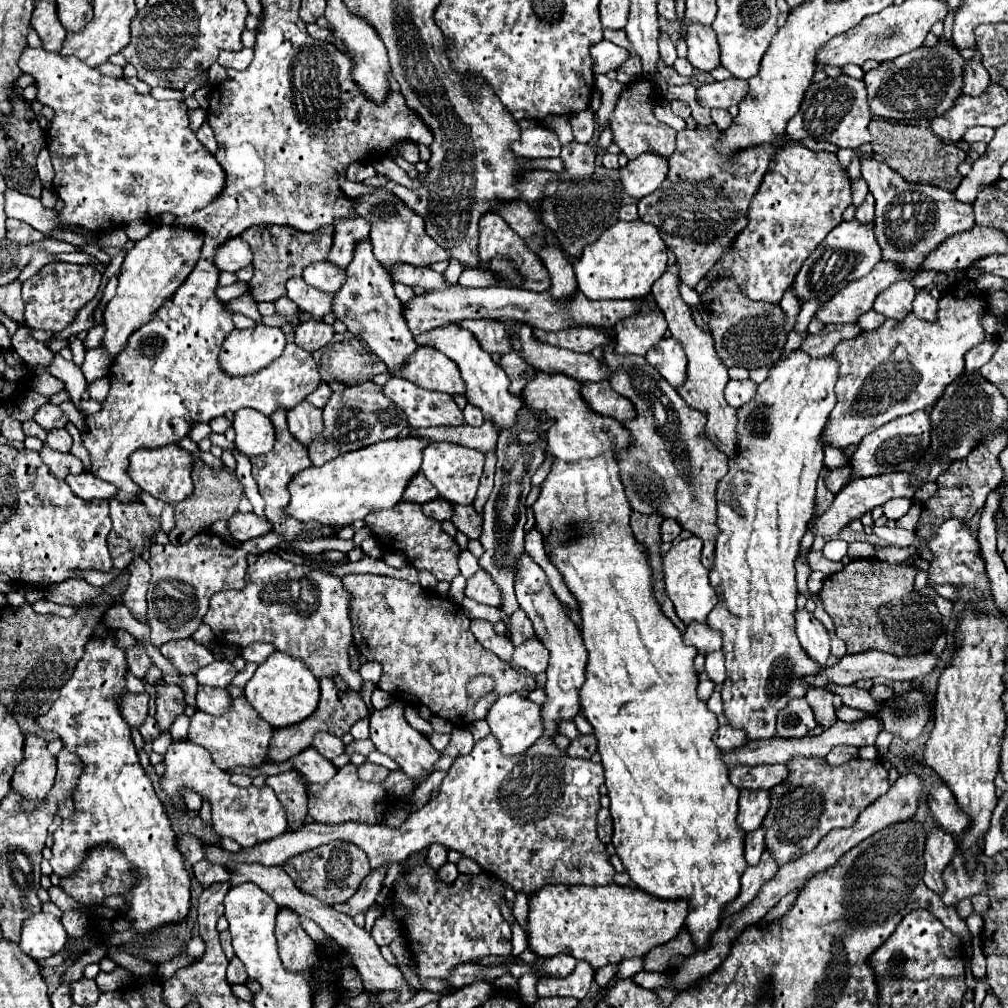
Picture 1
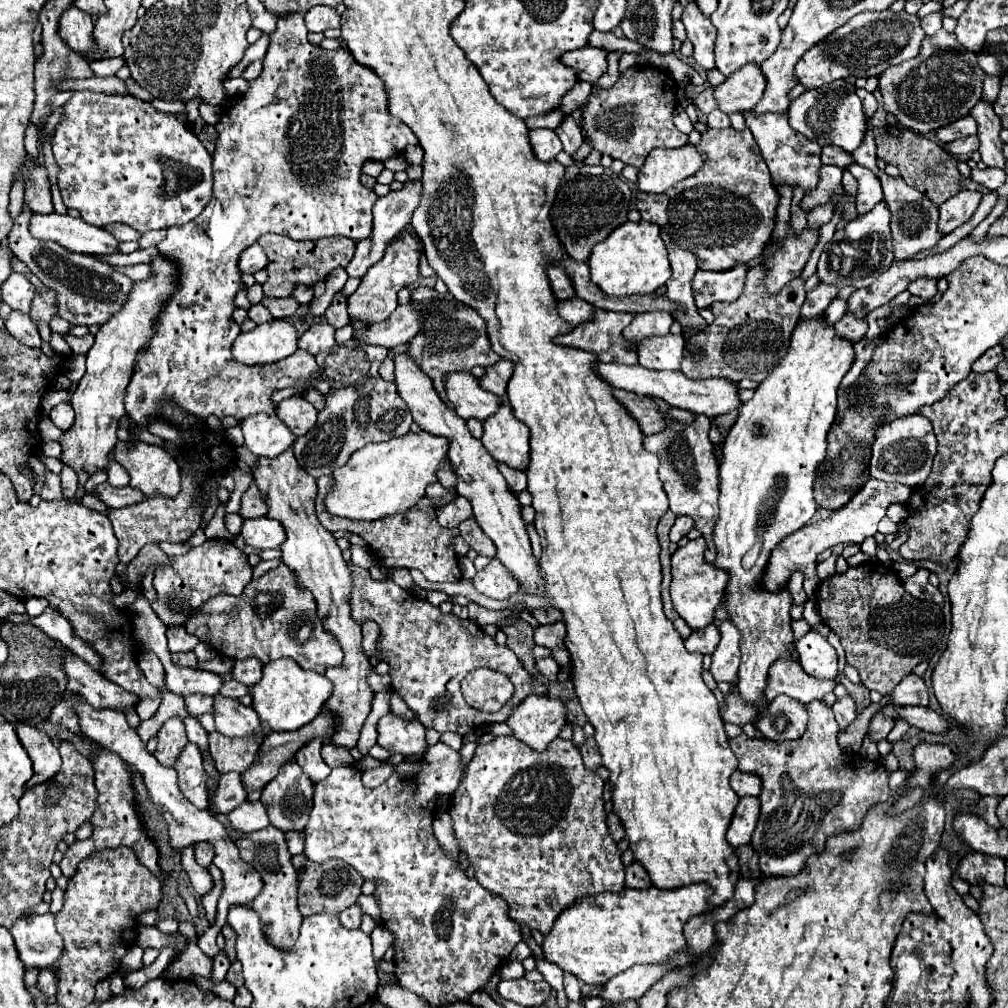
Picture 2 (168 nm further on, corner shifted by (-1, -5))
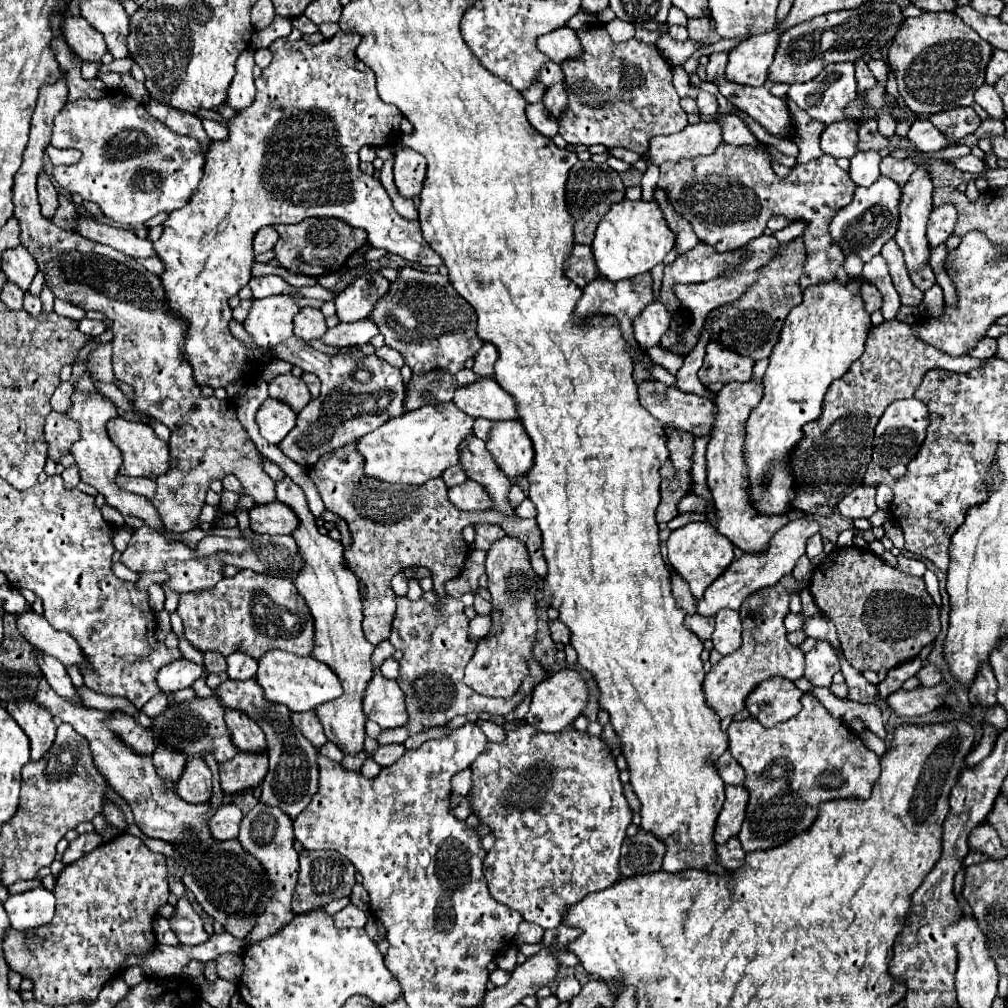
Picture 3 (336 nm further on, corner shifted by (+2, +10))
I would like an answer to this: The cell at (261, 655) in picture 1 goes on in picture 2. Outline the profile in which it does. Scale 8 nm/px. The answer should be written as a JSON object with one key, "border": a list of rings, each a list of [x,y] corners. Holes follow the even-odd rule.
{"border":[[[246,658],[246,660],[236,660],[230,670],[232,678],[244,686],[254,686],[262,678],[262,664],[256,658]]]}

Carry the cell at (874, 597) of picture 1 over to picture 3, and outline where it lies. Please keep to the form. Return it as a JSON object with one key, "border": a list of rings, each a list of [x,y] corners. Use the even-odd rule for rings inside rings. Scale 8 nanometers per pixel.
{"border":[[[837,547],[833,549],[815,569],[809,585],[811,597],[815,599],[815,605],[831,617],[831,621],[837,627],[837,637],[841,641],[841,649],[845,653],[845,659],[857,669],[857,671],[881,671],[893,669],[915,655],[923,647],[927,647],[939,633],[939,607],[931,599],[931,595],[925,589],[925,583],[921,577],[911,577],[901,573],[899,569],[885,563],[881,557],[871,553],[869,549],[859,547]]]}

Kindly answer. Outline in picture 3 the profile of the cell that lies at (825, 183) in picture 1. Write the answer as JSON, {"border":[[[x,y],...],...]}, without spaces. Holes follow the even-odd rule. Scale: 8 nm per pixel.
{"border":[[[717,77],[715,83],[721,95],[725,95],[733,105],[751,115],[769,135],[785,141],[795,141],[793,115],[785,99],[771,95],[767,87],[745,87],[731,83],[725,77]]]}

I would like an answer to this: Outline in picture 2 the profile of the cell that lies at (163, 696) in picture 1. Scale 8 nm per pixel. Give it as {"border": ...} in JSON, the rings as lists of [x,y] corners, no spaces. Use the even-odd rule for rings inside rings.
{"border":[[[170,718],[158,732],[158,748],[154,756],[162,766],[174,766],[178,760],[178,752],[188,744],[182,718]]]}

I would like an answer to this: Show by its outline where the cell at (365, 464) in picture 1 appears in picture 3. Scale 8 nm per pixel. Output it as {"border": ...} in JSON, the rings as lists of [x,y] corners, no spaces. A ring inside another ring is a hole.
{"border":[[[453,401],[439,407],[423,405],[407,411],[357,441],[357,451],[365,459],[363,475],[397,485],[423,485],[429,479],[441,477],[447,467],[459,463],[459,443],[473,433],[473,421]]]}

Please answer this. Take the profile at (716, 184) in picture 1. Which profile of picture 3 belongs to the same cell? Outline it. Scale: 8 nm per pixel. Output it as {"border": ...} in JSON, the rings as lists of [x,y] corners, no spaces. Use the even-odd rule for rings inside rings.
{"border":[[[855,121],[831,123],[821,133],[821,149],[827,155],[821,155],[819,159],[813,159],[805,165],[795,165],[785,179],[775,175],[771,159],[761,143],[757,145],[721,143],[717,151],[711,155],[661,165],[657,187],[665,191],[675,213],[679,213],[683,219],[691,223],[699,241],[711,245],[717,253],[739,249],[749,241],[743,247],[747,249],[745,263],[727,269],[723,275],[719,275],[725,279],[757,271],[761,265],[765,265],[765,261],[769,261],[775,255],[779,241],[775,237],[761,237],[769,217],[785,215],[793,221],[805,219],[809,225],[803,233],[803,239],[809,255],[805,263],[805,275],[801,277],[801,289],[807,289],[811,285],[821,285],[835,279],[837,269],[845,263],[845,255],[841,253],[839,245],[835,245],[829,237],[829,221],[841,207],[853,201],[855,183],[851,181],[849,173],[835,163],[837,161],[835,157],[853,157],[857,153],[857,143],[859,137]]]}

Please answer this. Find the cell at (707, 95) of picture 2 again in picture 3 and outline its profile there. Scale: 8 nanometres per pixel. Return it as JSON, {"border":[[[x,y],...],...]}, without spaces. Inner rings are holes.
{"border":[[[727,51],[713,53],[707,65],[707,81],[715,81],[717,77],[721,77],[725,71],[725,65],[727,65]]]}

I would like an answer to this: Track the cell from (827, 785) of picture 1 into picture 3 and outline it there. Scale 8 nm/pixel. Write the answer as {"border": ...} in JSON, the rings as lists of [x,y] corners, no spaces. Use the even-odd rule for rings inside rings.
{"border":[[[805,693],[801,698],[801,704],[802,709],[795,717],[777,723],[769,729],[765,729],[753,717],[747,717],[743,721],[733,721],[727,729],[729,751],[741,763],[747,775],[743,783],[743,787],[749,791],[747,817],[743,821],[741,833],[737,835],[747,853],[779,847],[787,843],[791,837],[807,831],[815,823],[819,815],[819,803],[823,801],[869,799],[871,789],[881,775],[881,767],[879,767],[881,759],[871,749],[867,749],[863,741],[857,735],[853,735],[839,719],[833,719],[833,715],[821,705],[821,701],[815,695]]]}

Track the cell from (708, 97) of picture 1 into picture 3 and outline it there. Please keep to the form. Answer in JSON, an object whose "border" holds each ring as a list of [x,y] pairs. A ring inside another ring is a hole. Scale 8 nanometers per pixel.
{"border":[[[777,31],[763,33],[763,37],[751,37],[751,41],[741,41],[735,49],[729,51],[729,61],[725,69],[727,81],[751,87],[765,85],[777,41]]]}

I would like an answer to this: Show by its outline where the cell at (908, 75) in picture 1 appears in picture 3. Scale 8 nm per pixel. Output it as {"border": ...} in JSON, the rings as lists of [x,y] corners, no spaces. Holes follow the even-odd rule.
{"border":[[[923,13],[921,17],[909,17],[903,25],[903,29],[897,33],[895,41],[889,47],[887,63],[893,69],[893,75],[897,79],[899,95],[903,97],[903,103],[917,115],[917,117],[929,117],[933,113],[971,105],[973,93],[985,83],[985,67],[989,63],[993,47],[983,41],[973,29],[969,29],[959,15],[955,13]]]}

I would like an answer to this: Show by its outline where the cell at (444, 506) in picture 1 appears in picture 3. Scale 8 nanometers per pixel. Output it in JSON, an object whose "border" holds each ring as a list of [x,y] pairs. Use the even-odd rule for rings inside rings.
{"border":[[[465,481],[461,485],[449,487],[447,495],[449,501],[461,511],[485,511],[491,507],[487,493],[483,493],[483,487],[475,481]]]}

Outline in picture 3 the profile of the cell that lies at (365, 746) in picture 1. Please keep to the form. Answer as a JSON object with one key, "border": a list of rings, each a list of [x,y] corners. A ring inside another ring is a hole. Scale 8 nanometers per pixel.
{"border":[[[397,595],[395,601],[397,601],[397,611],[395,611],[389,641],[395,649],[403,651],[397,683],[405,691],[409,723],[403,725],[401,729],[381,731],[377,737],[379,745],[403,743],[409,735],[415,735],[415,733],[435,727],[435,725],[445,725],[453,717],[467,715],[471,711],[475,711],[475,713],[487,711],[487,713],[495,713],[495,715],[507,715],[533,691],[535,685],[539,685],[539,681],[545,679],[545,675],[547,675],[545,667],[539,661],[531,659],[531,661],[527,661],[529,675],[523,679],[515,697],[491,699],[491,697],[473,693],[463,683],[463,669],[475,653],[477,641],[473,641],[469,637],[469,619],[463,613],[461,599],[445,597],[443,603],[431,605],[425,599],[409,601],[407,595],[403,595],[403,597]]]}

